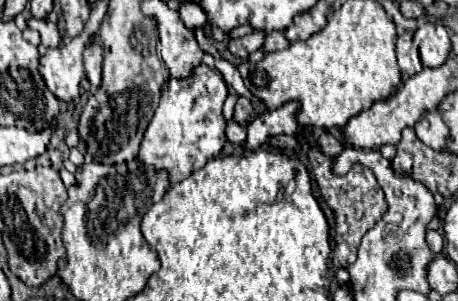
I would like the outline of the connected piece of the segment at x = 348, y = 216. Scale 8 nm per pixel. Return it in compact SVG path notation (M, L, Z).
M324 131L318 137L318 145L320 145L320 149L310 149L308 151L308 161L310 161L312 173L316 177L320 195L326 201L326 205L334 211L334 217L336 217L334 257L332 257L332 261L334 261L336 267L348 267L356 261L356 251L358 251L358 245L360 245L362 237L366 235L366 231L372 229L380 221L380 217L386 213L388 207L386 207L384 191L378 185L374 173L370 169L366 169L366 175L362 175L364 165L360 165L360 163L352 165L352 169L344 177L338 177L338 175L332 173L330 157L338 155L344 149L342 139L334 131Z

